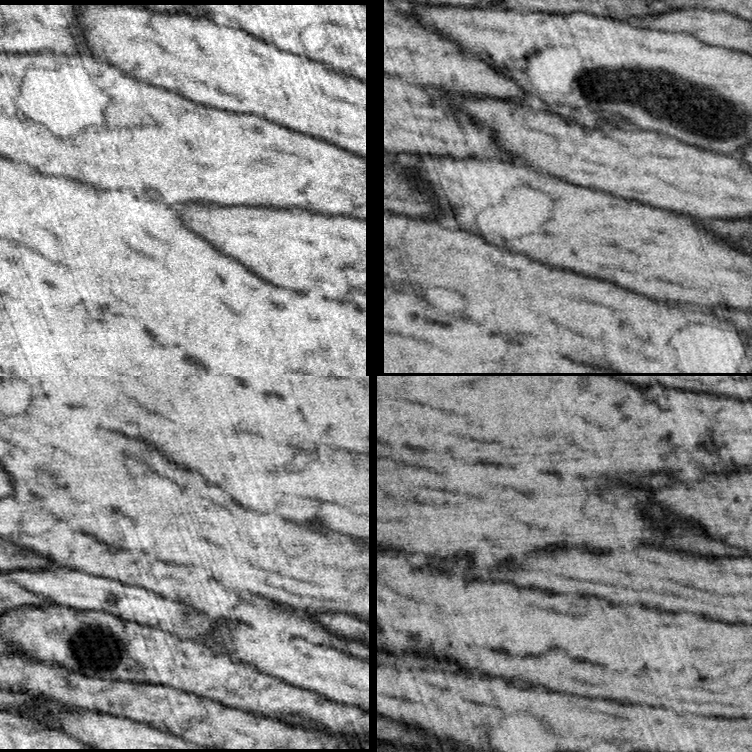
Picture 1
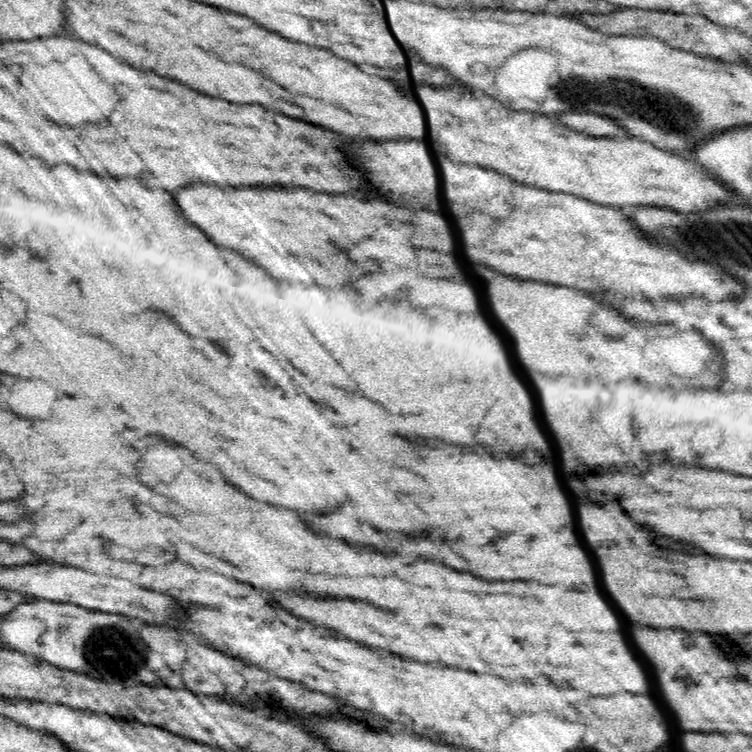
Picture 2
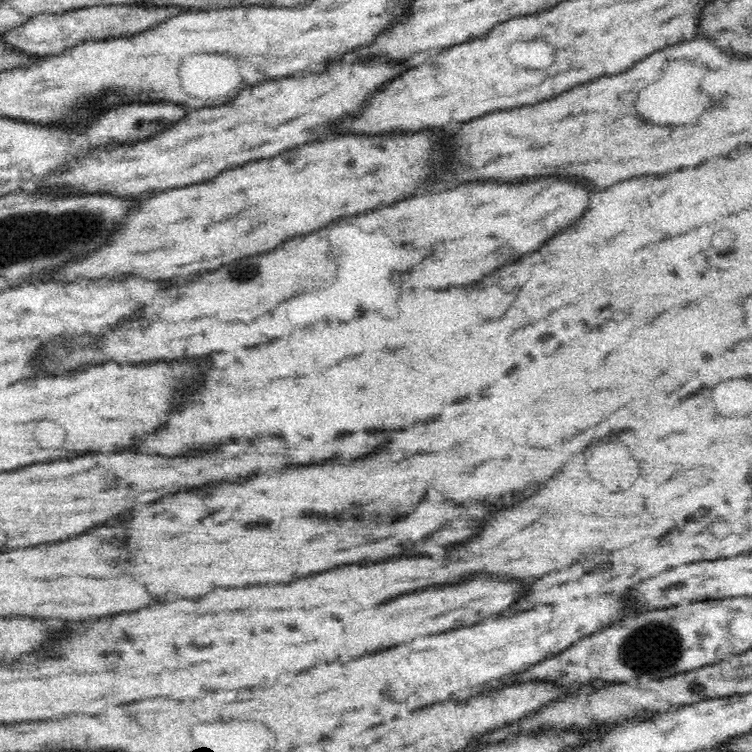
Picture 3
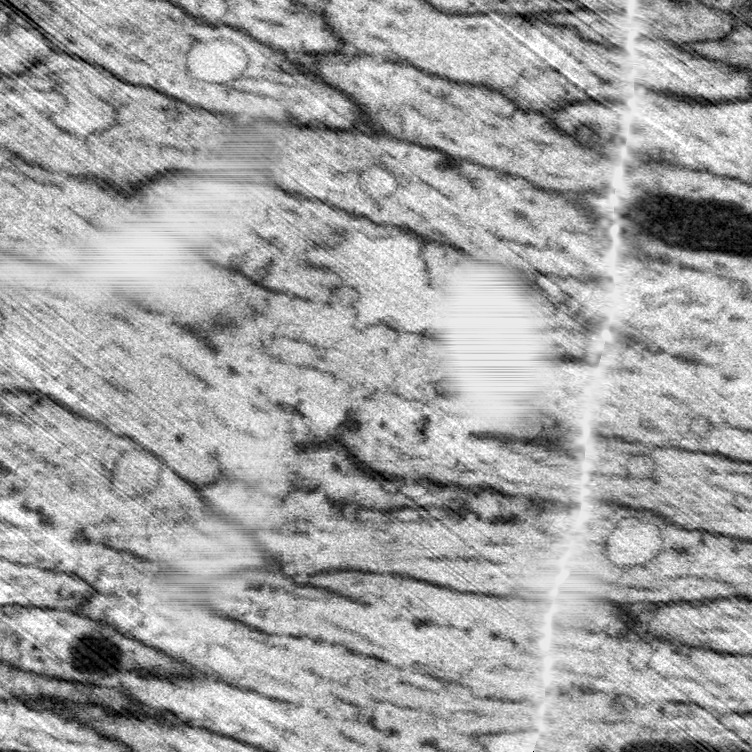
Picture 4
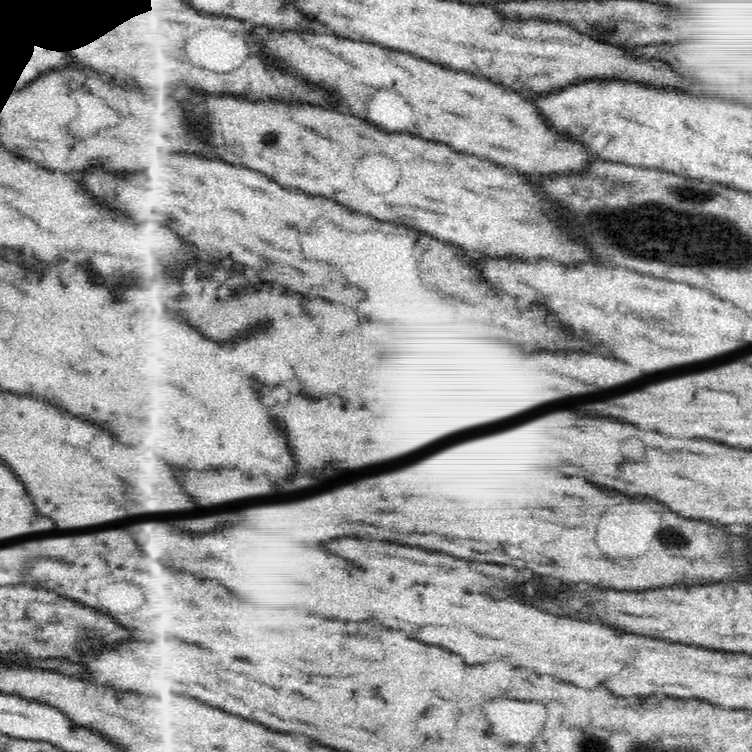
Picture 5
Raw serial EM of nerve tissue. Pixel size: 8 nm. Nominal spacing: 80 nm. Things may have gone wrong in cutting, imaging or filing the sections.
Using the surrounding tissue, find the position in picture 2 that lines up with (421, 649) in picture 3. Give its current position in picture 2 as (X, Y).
(349, 648)

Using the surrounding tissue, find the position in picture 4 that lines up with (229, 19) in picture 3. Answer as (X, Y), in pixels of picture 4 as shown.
(521, 28)

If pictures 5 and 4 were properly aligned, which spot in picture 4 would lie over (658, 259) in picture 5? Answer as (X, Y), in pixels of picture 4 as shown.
(656, 243)

